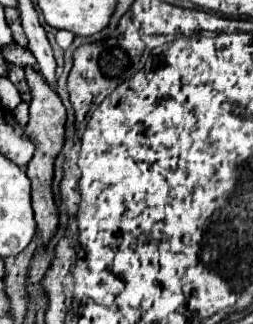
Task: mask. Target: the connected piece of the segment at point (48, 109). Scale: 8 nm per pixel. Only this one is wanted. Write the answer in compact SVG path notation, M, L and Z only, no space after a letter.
M26 67L26 81L32 89L32 103L30 103L30 121L26 125L26 133L30 133L32 141L36 143L36 153L26 167L26 175L32 181L32 209L36 215L38 231L42 237L42 245L48 245L50 239L56 235L58 229L58 207L54 203L52 193L52 179L54 179L54 161L64 147L64 123L66 123L66 109L58 97L58 93L40 77L40 73Z

